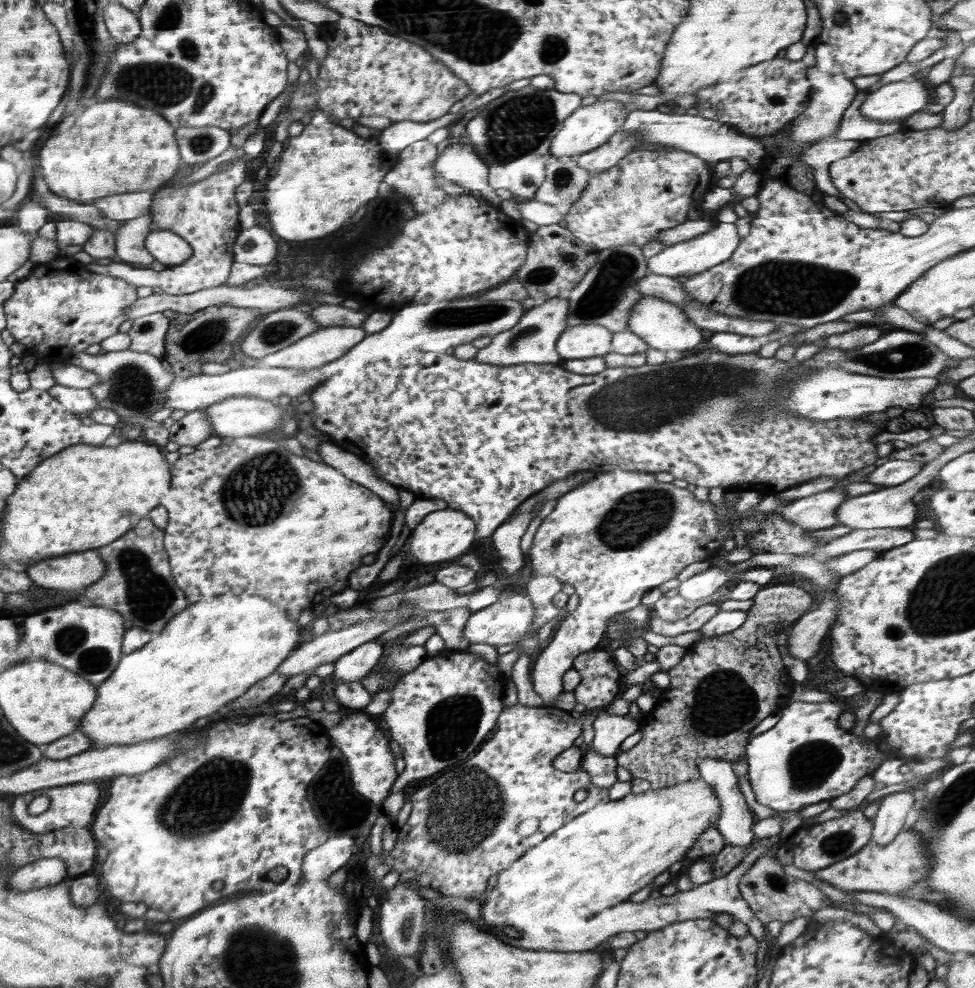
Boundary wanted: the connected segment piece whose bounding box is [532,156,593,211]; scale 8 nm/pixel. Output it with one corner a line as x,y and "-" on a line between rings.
563,156
551,160
545,168
544,182
532,198
567,211
580,198
592,176
577,165
575,158

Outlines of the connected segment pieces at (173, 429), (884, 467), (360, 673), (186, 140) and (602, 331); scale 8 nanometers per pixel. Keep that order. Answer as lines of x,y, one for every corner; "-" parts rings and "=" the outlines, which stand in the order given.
204,409
187,412
169,428
171,440
180,446
196,446
213,435
212,424
=
889,460
877,466
876,469
867,474
867,482
892,487
910,481
922,470
926,462
916,462
915,460
=
376,638
343,654
333,662
336,666
334,674
331,674
334,683
358,681
358,678
365,677
378,664
382,652
384,652
383,645
380,645
=
184,126
176,130
176,142
182,162
197,167
228,149
231,135
216,126
=
582,324
567,328
556,342
555,349
565,359
587,359
604,356
611,351
613,332
599,324

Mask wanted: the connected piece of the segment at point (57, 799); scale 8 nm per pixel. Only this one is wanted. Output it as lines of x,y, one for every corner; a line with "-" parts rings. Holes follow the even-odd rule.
84,781
69,784
68,786
60,786
60,788
48,788
48,790
32,791
18,795
14,803
11,804
11,816
9,816
9,819
23,829
28,829
30,832
35,833
52,834
53,831
66,827
84,828
93,821
92,818
94,818
94,812
98,808
98,802
100,802
98,786
94,782
-
41,794
50,798
50,807
42,814
30,816
27,811
28,804
32,802
33,798

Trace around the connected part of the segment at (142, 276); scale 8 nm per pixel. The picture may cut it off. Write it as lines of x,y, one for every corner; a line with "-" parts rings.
246,156
234,158
232,165
224,171
218,169
204,180
180,188
162,188
156,190
150,208
152,225
162,230
175,232
190,243
192,256
181,265
170,266
162,271
152,267
142,267
125,262
111,262
108,265
89,263
88,269
93,273
120,277
128,284
136,287
159,287
169,295
185,295
208,288
225,285
231,273
234,262
234,245
236,237
241,231
238,222
240,208
236,203
236,188
246,181
248,158

